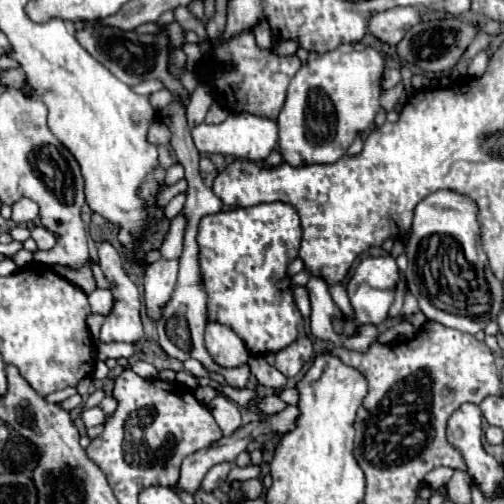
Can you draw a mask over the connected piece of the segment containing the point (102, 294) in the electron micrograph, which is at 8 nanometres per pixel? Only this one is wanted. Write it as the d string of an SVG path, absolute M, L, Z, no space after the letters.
M93 290L89 294L89 304L91 304L91 312L93 314L101 314L101 316L109 316L111 306L113 306L113 296L109 290Z

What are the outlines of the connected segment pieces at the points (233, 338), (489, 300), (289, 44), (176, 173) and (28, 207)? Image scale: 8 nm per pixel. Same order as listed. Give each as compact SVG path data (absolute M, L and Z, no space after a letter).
M209 322L205 328L205 346L211 354L213 362L223 368L235 368L247 362L249 352L243 344L243 340L227 326Z
M445 190L417 204L407 258L407 286L429 320L469 334L477 334L487 322L497 320L503 306L503 284L491 274L487 256L481 250L477 206L467 196Z
M279 40L279 42L275 42L275 50L277 50L277 54L281 54L281 56L295 54L295 52L297 52L297 42L295 42L295 40Z
M179 163L175 164L171 168L167 169L165 184L169 186L169 184L175 184L175 182L179 182L179 180L185 177L184 168Z
M21 198L21 200L17 200L11 208L13 208L13 216L11 216L11 220L13 220L15 224L25 224L25 222L35 220L35 218L39 216L39 208L37 208L37 204L35 204L33 200L29 200L29 198Z

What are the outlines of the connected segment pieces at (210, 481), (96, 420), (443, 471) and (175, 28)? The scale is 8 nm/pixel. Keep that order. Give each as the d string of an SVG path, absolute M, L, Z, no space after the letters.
M215 464L215 466L207 472L207 476L203 478L201 490L205 490L205 492L213 492L213 490L217 490L217 488L225 482L229 470L231 470L231 464Z
M99 406L89 408L89 410L83 412L83 424L85 424L87 428L99 426L99 424L103 424L103 422L105 422L105 414L103 414L103 410L101 410Z
M439 466L435 468L425 476L425 484L431 488L431 490L439 490L441 486L445 486L453 476L453 470L446 468L445 466Z
M171 22L171 24L167 26L167 34L169 34L169 38L171 38L171 46L173 46L173 48L179 48L179 46L183 44L183 28L181 28L177 22Z

